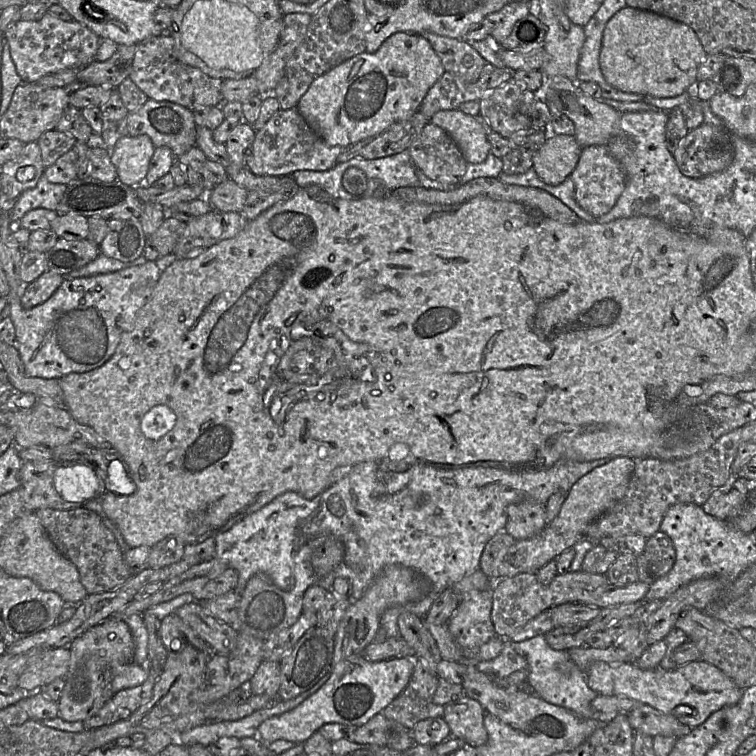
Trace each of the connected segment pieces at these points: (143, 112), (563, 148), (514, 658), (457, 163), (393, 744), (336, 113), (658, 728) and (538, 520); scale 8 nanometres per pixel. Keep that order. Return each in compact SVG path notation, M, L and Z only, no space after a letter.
M148 98L142 107L128 114L127 132L128 136L132 137L147 135L155 148L167 147L175 157L183 155L196 146L197 125L193 111L170 101L156 101Z
M551 134L534 153L533 168L543 182L556 186L573 172L581 152L575 136Z
M504 639L504 647L501 653L490 661L476 662L476 668L500 682L510 674L527 668L527 661L523 656L515 652L508 640Z
M428 123L408 148L417 170L441 183L458 183L468 162L452 137L433 123Z
M378 713L347 737L360 744L372 744L404 752L413 746L412 730Z
M398 32L387 38L380 48L373 54L363 52L351 59L339 64L330 71L326 72L322 76L316 78L310 85L307 92L299 100L296 109L300 115L305 119L308 125L330 146L339 146L347 148L358 142L361 142L367 138L374 137L392 125L408 120L412 117L420 108L420 105L425 98L429 89L441 78L445 70L441 63L441 60L433 50L428 40L418 34Z
M648 705L638 706L626 715L634 731L651 737L661 735L679 739L689 734L693 729L680 723L675 717L663 714Z
M523 499L507 506L507 523L504 531L514 540L523 540L538 535L546 526L546 504L532 499Z

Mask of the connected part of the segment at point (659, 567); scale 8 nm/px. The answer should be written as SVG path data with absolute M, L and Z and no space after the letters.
M661 531L647 539L643 553L647 559L649 571L656 579L665 576L672 569L676 560L672 540Z

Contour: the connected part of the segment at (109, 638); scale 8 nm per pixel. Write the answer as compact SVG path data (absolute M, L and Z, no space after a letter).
M109 617L92 626L77 637L70 645L70 662L64 678L65 686L58 701L58 717L67 722L84 721L97 713L115 694L111 688L114 668L134 663L135 645L128 624L119 617Z

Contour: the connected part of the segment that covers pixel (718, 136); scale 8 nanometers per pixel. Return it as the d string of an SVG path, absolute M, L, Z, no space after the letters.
M704 122L690 130L673 153L682 174L695 179L725 170L734 155L730 132Z

